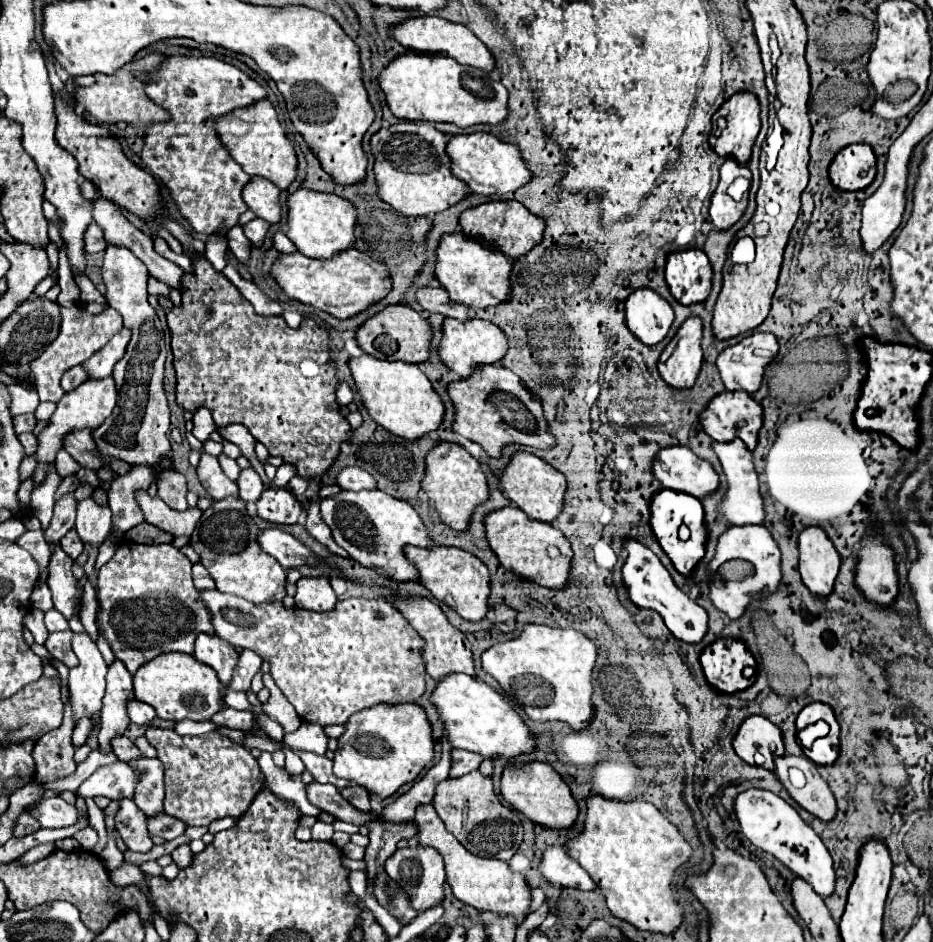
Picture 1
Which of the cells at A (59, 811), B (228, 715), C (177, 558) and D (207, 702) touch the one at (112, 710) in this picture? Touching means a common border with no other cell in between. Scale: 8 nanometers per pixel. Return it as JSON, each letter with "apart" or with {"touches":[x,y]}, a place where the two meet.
{"A":"apart","B":"apart","C":{"touches":[124,665]},"D":{"touches":[132,686]}}

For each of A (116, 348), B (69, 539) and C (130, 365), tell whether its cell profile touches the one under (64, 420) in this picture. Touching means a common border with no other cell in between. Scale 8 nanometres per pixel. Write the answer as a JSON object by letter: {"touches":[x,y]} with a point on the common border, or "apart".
{"A":{"touches":[99,378]},"B":"apart","C":{"touches":[115,403]}}

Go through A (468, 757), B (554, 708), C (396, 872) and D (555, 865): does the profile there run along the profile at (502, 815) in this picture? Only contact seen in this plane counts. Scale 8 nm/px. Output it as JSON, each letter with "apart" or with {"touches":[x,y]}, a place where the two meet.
{"A":{"touches":[463,775]},"B":"apart","C":"apart","D":"apart"}

